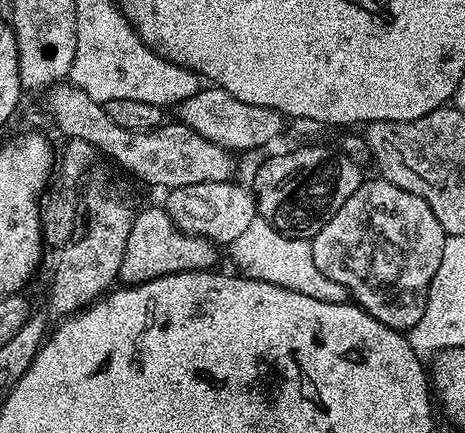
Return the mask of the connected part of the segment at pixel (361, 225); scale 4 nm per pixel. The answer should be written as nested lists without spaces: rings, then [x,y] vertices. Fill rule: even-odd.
[[[373,177],[365,178],[360,187],[350,193],[342,209],[322,225],[310,242],[314,265],[318,265],[319,271],[326,273],[330,281],[338,281],[338,285],[348,291],[351,302],[370,313],[370,317],[382,321],[382,325],[407,333],[422,317],[434,273],[438,273],[438,265],[442,265],[445,238],[438,217],[434,217],[434,209],[430,209],[422,197],[406,193],[406,189],[398,189],[398,185],[390,181]]]

